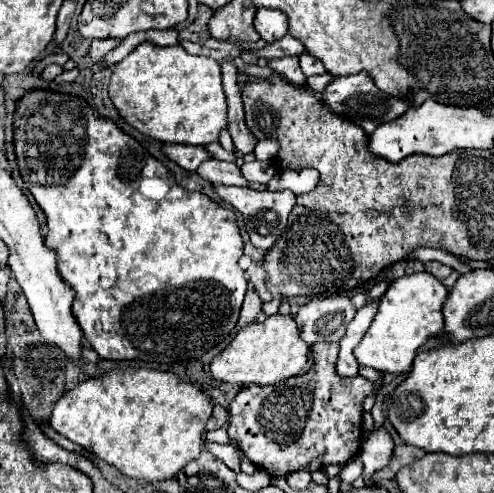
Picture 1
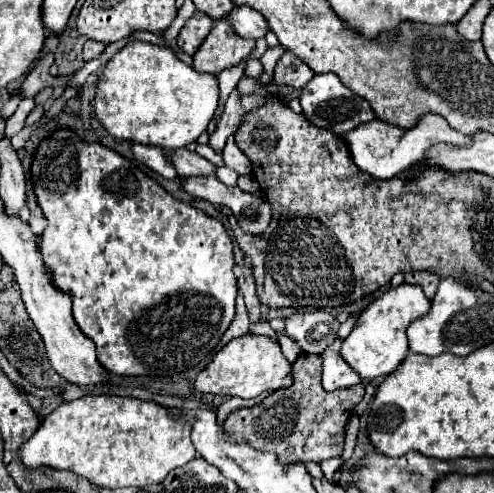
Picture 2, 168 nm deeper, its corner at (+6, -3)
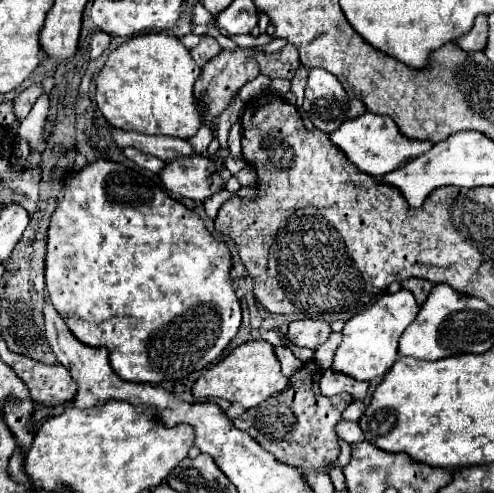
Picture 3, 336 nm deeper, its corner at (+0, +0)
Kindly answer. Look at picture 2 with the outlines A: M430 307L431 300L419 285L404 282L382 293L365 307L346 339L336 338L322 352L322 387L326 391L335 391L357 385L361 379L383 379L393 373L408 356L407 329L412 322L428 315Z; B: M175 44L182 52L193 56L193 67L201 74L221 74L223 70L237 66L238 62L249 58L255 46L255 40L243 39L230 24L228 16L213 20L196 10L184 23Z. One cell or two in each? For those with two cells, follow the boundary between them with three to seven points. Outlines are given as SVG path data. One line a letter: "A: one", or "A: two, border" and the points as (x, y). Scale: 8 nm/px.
A: two, border (343, 339), (339, 355), (361, 378)
B: two, border (213, 20), (211, 27), (193, 56)

